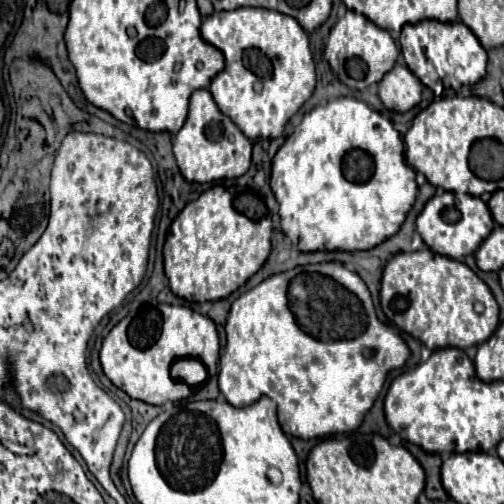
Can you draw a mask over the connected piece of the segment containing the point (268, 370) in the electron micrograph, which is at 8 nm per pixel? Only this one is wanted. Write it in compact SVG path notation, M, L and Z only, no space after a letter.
M335 262L299 266L269 276L233 302L225 332L227 346L219 362L219 390L225 400L231 406L249 406L261 396L269 396L277 402L283 432L303 440L357 430L387 374L409 358L409 348L401 336L377 320L371 294L359 274Z

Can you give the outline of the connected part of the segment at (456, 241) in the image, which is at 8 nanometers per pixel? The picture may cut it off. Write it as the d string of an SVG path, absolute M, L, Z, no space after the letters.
M439 192L425 204L415 224L419 236L431 250L457 260L473 254L479 244L489 236L489 232L493 230L493 216L481 198L469 194Z

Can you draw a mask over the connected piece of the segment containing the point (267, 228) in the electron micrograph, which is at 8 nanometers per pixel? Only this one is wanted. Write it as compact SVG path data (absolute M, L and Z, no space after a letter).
M212 186L207 192L203 192L197 200L189 202L189 204L183 208L183 216L181 216L181 212L179 212L179 216L177 216L177 218L173 220L173 224L169 226L167 240L165 240L165 248L163 248L165 276L167 276L167 280L169 280L169 288L171 288L171 292L173 292L175 296L179 296L179 298L183 298L183 300L189 300L189 302L207 302L207 300L215 302L215 300L227 298L231 292L235 292L237 288L241 288L241 286L265 264L269 252L271 252L271 218L263 218L263 220L259 220L259 222L249 220L247 216L239 214L239 212L233 208L233 196L231 196L231 192L229 192L227 188L223 186Z

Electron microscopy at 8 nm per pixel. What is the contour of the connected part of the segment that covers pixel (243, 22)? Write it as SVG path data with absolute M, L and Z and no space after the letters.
M237 8L231 12L215 12L201 24L201 38L223 52L225 68L213 78L209 92L219 110L229 116L249 140L279 138L287 120L305 104L315 90L315 62L309 48L307 32L293 20L267 8Z

